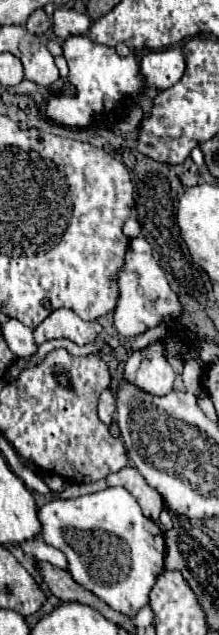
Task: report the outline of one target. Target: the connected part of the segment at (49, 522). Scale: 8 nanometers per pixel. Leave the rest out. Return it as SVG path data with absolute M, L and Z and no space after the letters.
M106 488L76 500L54 498L40 508L42 540L62 550L76 582L104 600L112 610L136 616L148 604L148 594L164 570L164 536L156 522L140 512L124 488Z

